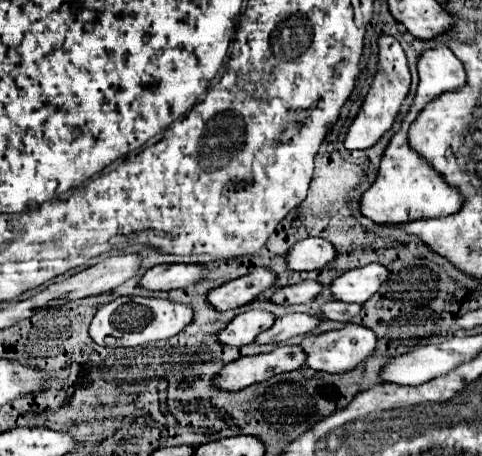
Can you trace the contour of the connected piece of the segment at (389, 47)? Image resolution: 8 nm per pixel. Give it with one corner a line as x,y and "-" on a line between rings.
384,35
380,37
378,41
380,45
380,61
378,61
378,73
374,77
374,83
362,103
362,109
358,111
354,123
350,125
348,129
348,135
346,135
346,149
368,149
372,147
388,129
392,129
398,113
400,113
400,107
410,91
410,69
408,69
408,61
406,61
406,53
402,49
402,45
390,37
390,35

